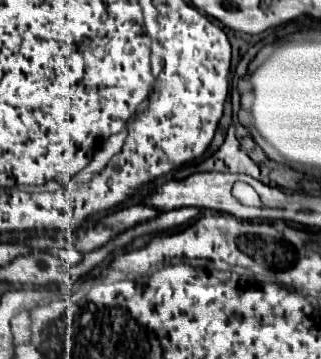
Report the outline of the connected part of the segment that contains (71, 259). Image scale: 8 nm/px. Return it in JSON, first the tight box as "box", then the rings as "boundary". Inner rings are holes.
{"box":[47,248,81,266],"boundary":[[[69,248],[69,250],[47,250],[47,252],[55,252],[67,266],[75,266],[81,260],[81,252]]]}

